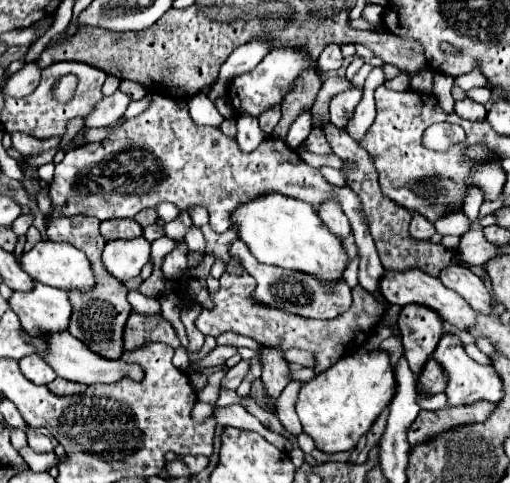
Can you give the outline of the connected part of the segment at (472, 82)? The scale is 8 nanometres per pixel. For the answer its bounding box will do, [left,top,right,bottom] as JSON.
[455,69,491,89]

